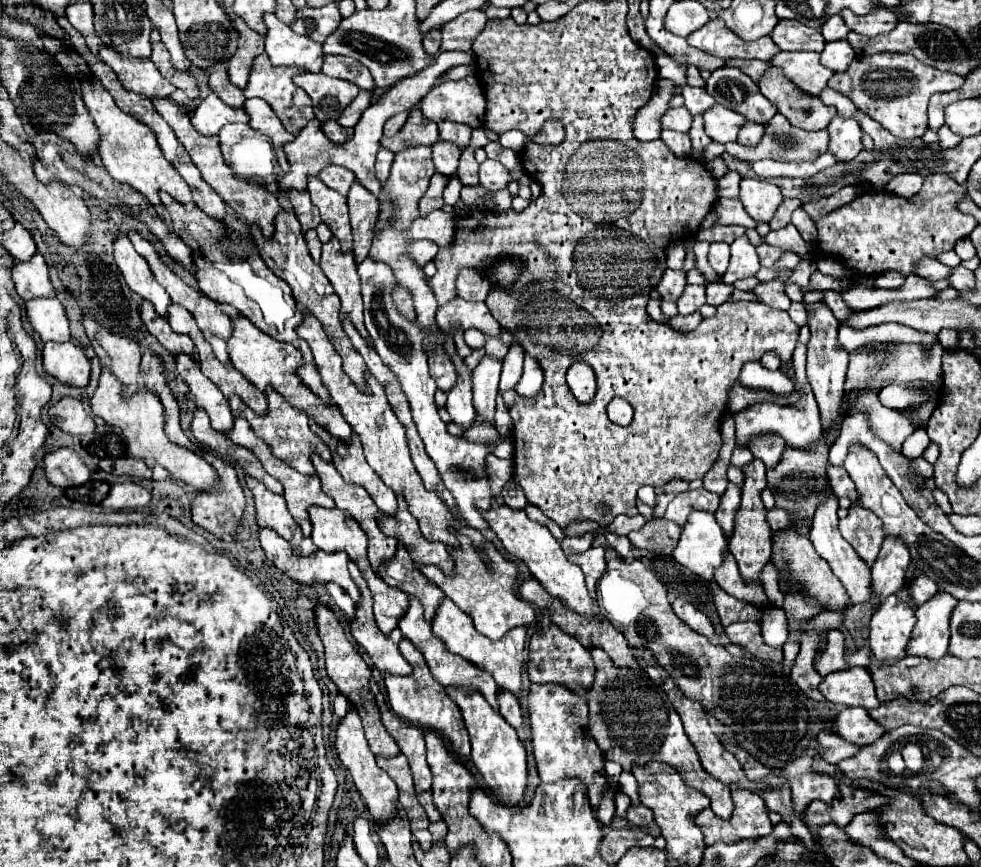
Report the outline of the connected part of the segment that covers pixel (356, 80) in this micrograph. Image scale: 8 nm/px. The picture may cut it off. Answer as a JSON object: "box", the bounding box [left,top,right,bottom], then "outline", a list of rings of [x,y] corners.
{"box":[323,56,375,90],"outline":[[[325,56],[323,74],[331,76],[331,78],[349,80],[363,90],[371,90],[375,86],[369,70],[363,64],[347,58],[347,56]]]}

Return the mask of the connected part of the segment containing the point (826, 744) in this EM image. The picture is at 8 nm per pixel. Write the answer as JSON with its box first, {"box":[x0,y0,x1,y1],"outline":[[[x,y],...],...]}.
{"box":[817,732,859,764],"outline":[[[819,732],[817,736],[819,742],[819,754],[825,762],[829,764],[839,764],[845,758],[851,758],[859,752],[859,746],[849,744],[847,740],[843,740],[839,734],[835,732]]]}

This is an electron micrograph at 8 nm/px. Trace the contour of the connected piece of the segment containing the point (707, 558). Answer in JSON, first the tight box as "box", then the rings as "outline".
{"box":[673,512,727,580],"outline":[[[691,512],[681,528],[673,558],[689,568],[693,574],[711,580],[715,568],[723,564],[723,550],[727,546],[725,534],[709,512]]]}

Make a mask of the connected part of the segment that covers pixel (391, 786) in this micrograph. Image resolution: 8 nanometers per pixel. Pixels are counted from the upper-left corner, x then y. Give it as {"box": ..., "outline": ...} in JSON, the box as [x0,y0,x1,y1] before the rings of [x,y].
{"box":[335,706,397,824],"outline":[[[355,706],[349,708],[347,716],[339,722],[337,726],[337,736],[335,736],[335,748],[337,748],[337,756],[339,760],[343,762],[343,766],[351,772],[353,776],[353,782],[359,790],[359,794],[363,796],[375,824],[383,824],[387,818],[391,818],[391,814],[397,812],[393,800],[397,798],[397,786],[395,782],[389,778],[387,772],[383,772],[377,762],[375,762],[375,756],[373,752],[369,750],[369,744],[365,740],[365,732],[363,732],[363,722],[361,722],[361,716],[359,716],[359,710]]]}

